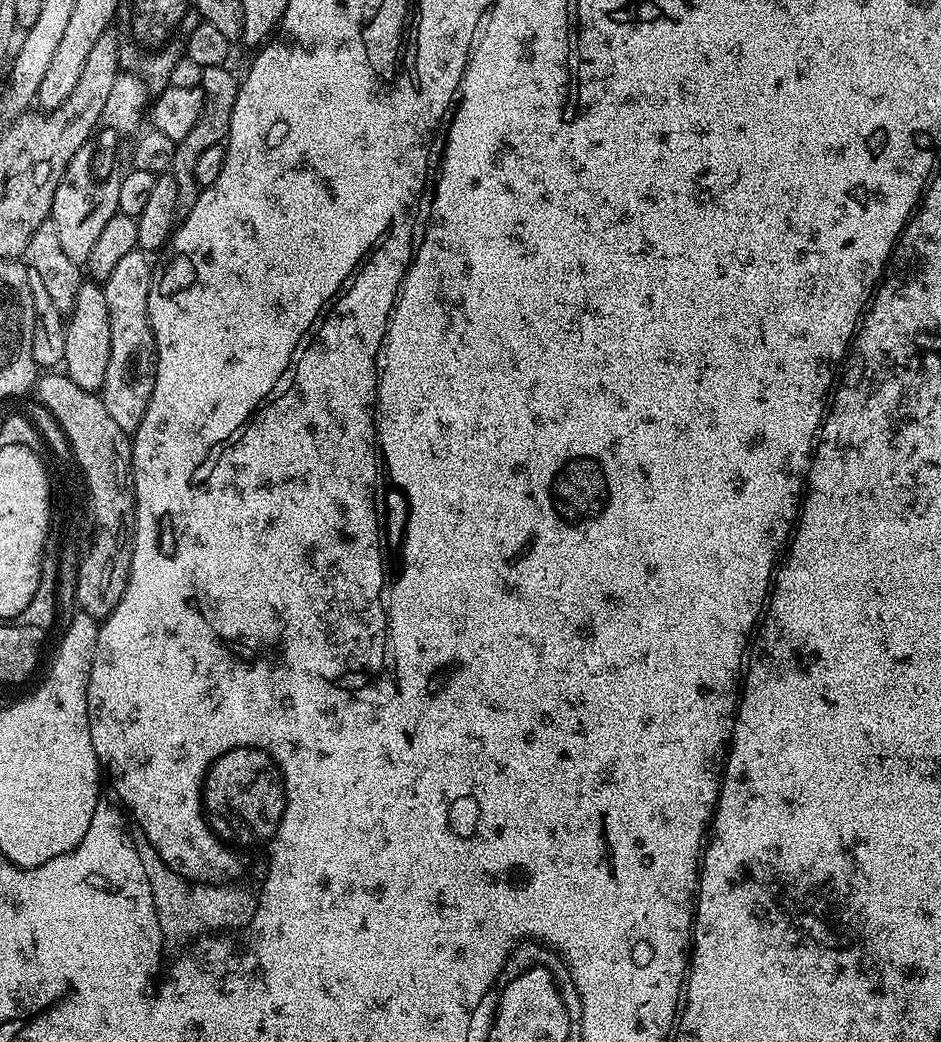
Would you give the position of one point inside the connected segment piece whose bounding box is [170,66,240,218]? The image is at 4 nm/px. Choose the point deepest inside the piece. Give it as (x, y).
(220, 88)

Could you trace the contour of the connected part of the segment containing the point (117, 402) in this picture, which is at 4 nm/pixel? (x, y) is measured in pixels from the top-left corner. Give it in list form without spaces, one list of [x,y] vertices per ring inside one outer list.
[[[134,251],[118,261],[114,274],[103,281],[106,306],[110,310],[110,366],[106,366],[106,382],[102,399],[110,418],[123,432],[135,432],[146,414],[146,406],[156,385],[156,343],[148,317],[150,286],[154,268],[149,253]]]

